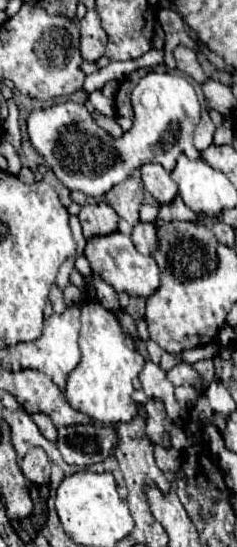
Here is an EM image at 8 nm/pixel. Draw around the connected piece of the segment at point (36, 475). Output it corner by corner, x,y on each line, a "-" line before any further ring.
33,447
21,461
23,475
33,483
49,483
51,461
41,447

